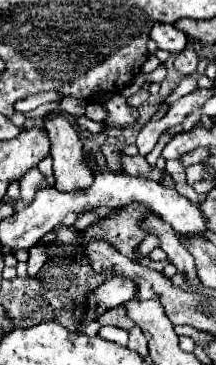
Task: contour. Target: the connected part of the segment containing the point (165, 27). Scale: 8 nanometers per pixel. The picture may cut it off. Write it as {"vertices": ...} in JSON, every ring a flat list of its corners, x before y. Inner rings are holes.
{"vertices":[[156,23,150,31,150,37,156,41,156,45,160,49,166,49,170,53,180,53,188,45,186,33,182,33,180,29,176,29,174,25,168,25,168,23]]}

